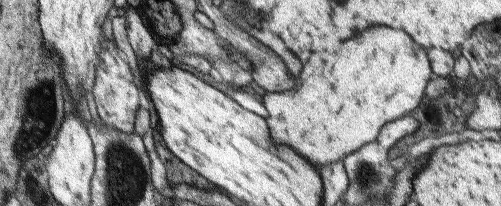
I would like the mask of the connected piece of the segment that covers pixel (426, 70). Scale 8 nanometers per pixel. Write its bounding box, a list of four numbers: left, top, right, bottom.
[263,26,432,168]

